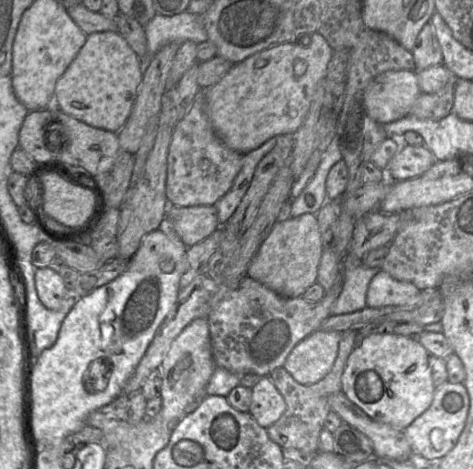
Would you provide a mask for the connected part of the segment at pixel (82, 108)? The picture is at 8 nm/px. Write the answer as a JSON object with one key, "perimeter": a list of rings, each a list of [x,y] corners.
{"perimeter":[[[116,30],[87,35],[83,47],[58,79],[53,105],[95,128],[118,133],[125,125],[143,77],[143,62]]]}

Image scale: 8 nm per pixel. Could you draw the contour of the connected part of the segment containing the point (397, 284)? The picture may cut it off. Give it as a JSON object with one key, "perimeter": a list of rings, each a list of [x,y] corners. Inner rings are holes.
{"perimeter":[[[381,269],[369,284],[366,302],[370,308],[414,304],[420,294],[414,284],[397,280]]]}

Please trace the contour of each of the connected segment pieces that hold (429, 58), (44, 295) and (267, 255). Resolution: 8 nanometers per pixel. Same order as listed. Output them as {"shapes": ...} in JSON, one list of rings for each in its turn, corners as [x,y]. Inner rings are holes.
{"shapes":[[[[429,22],[421,29],[411,50],[416,64],[415,70],[443,65],[443,54],[435,30]]],[[[49,267],[36,268],[35,286],[41,303],[49,310],[60,309],[67,300],[68,289],[62,277]]],[[[306,213],[296,218],[282,216],[251,260],[247,275],[283,297],[302,297],[317,280],[323,250],[316,214]]]]}

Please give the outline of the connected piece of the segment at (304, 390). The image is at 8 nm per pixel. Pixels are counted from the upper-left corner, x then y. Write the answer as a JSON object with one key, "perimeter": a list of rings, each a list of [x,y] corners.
{"perimeter":[[[355,330],[341,332],[338,354],[331,371],[319,382],[312,385],[301,385],[284,366],[276,368],[270,375],[270,379],[283,396],[286,403],[286,410],[282,416],[270,427],[267,428],[269,438],[281,448],[295,448],[303,452],[318,452],[319,435],[324,428],[324,422],[331,411],[329,397],[342,390],[342,375],[347,360],[355,348]]]}

